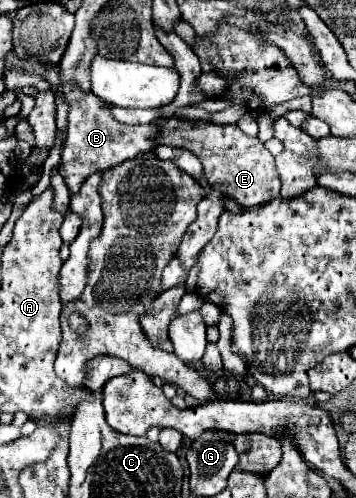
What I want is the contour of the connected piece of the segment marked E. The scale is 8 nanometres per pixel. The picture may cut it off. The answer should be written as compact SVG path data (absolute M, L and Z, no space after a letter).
M178 117L162 119L158 125L158 137L154 137L154 147L160 143L176 145L196 153L204 165L204 175L214 189L222 195L234 199L244 207L256 207L264 201L278 197L280 179L274 165L274 157L264 149L258 137L244 135L238 125L214 125L206 121L182 121Z

